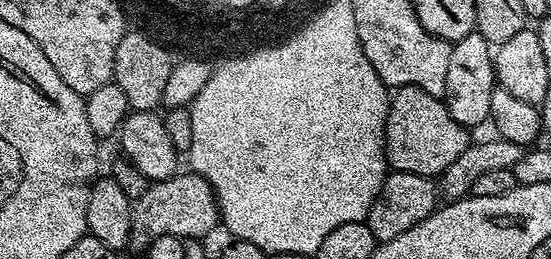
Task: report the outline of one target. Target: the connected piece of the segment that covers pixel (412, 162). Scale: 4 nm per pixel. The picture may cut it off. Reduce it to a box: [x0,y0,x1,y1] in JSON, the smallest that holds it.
[384,85,470,178]

